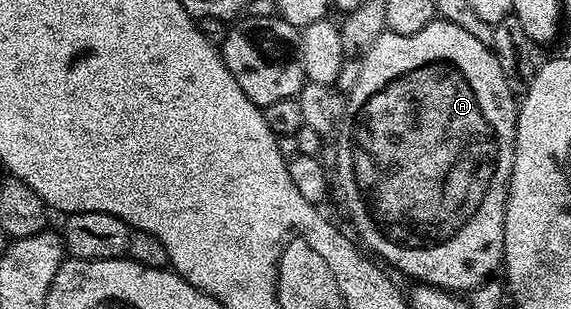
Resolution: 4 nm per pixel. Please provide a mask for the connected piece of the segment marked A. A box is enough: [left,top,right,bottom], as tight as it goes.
[334,19,518,291]

